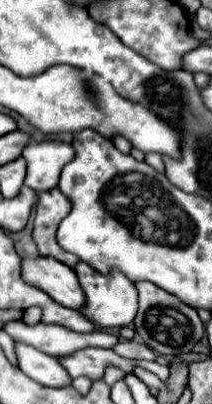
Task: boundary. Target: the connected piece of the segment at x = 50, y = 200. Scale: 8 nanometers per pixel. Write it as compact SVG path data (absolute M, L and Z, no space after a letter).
M54 187L52 191L40 191L38 193L38 205L36 205L36 217L34 217L34 241L38 245L40 255L50 255L62 261L68 267L74 267L78 257L64 251L56 243L56 231L60 221L70 213L72 203L70 199Z

